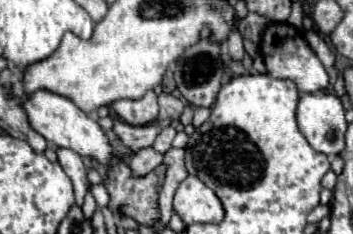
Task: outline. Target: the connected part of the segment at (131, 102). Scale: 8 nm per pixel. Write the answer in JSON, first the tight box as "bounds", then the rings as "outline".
{"bounds":[112,91,158,125],"outline":[[[148,91],[142,99],[120,99],[112,109],[128,125],[148,125],[158,117],[156,93]]]}

